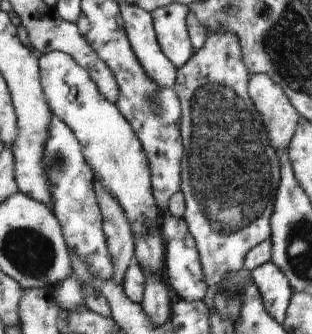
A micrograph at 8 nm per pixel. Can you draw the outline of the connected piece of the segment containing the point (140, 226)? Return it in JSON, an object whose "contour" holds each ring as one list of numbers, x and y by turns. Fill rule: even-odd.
{"contour":[[51,51,42,55,39,62,40,82,52,115,60,118,72,130,94,177,102,180,100,184,126,212,133,235,140,236,154,222,159,224,162,215,153,198,146,154,136,132,120,114,118,106,100,94,88,70,84,70,72,56,61,51]]}

